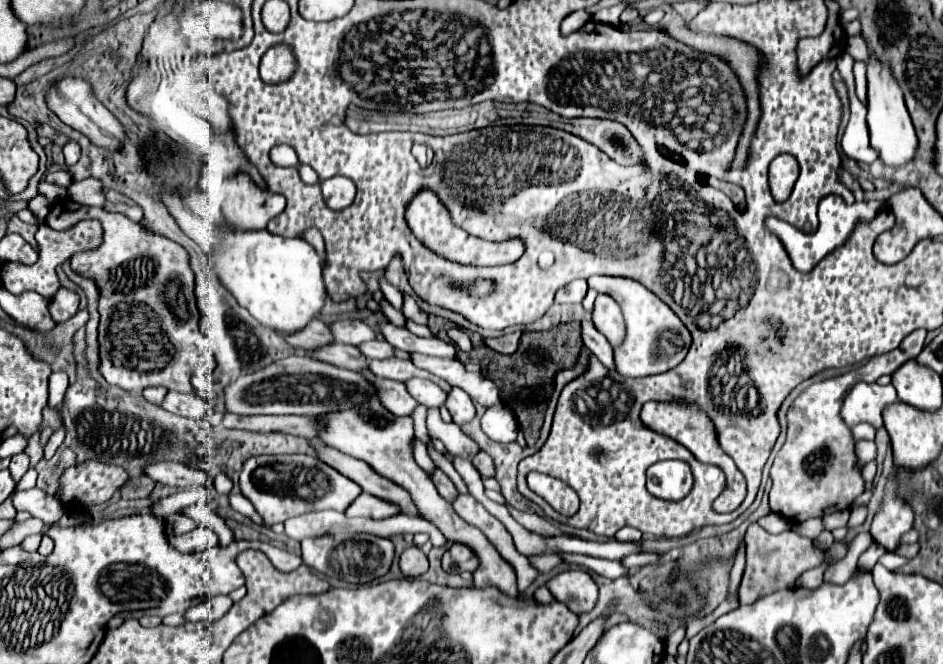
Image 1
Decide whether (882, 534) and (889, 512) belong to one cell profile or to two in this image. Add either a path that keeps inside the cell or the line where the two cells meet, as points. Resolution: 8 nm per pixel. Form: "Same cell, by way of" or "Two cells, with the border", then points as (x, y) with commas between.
Same cell, by way of (878, 534)

